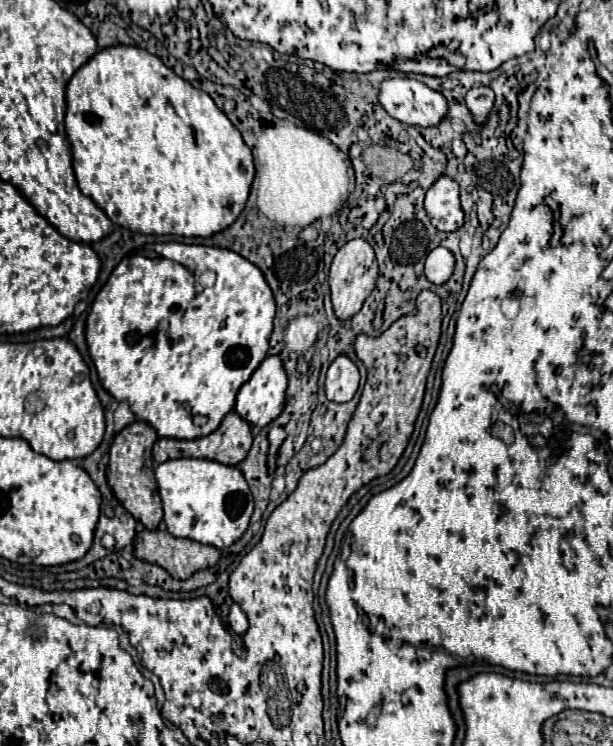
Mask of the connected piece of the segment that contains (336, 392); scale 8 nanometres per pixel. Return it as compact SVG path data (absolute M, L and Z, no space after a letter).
M340 355L328 369L326 397L336 403L350 401L358 389L358 381L358 367L346 355Z

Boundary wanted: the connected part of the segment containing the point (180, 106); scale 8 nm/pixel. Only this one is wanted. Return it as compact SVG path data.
M116 45L98 51L86 65L82 65L66 87L66 137L72 147L72 167L78 181L78 187L84 195L88 195L114 225L120 225L130 231L138 231L144 235L180 235L180 237L212 237L226 227L230 227L238 215L244 211L246 201L250 197L250 187L254 181L254 161L248 145L242 141L240 131L234 123L216 107L208 93L194 89L188 81L178 77L172 69L168 69L156 55L148 53L140 47Z

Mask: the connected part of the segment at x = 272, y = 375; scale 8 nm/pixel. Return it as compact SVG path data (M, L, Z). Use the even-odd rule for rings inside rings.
M266 357L258 371L242 385L236 397L236 413L252 427L266 427L284 409L286 373L278 357Z

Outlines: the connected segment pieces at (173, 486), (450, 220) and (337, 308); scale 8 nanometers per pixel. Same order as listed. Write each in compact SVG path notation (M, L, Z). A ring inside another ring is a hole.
M176 459L156 467L156 481L164 507L164 523L170 535L212 545L222 551L246 533L254 499L238 467L208 459Z
M440 175L426 193L424 207L438 231L456 231L464 221L458 191L460 187L450 175Z
M354 239L348 241L334 257L330 273L328 273L328 281L330 281L331 301L334 305L334 313L340 320L348 320L356 315L362 309L364 299L372 293L374 283L376 283L376 275L378 273L378 263L374 257L374 249L364 241L364 239Z

